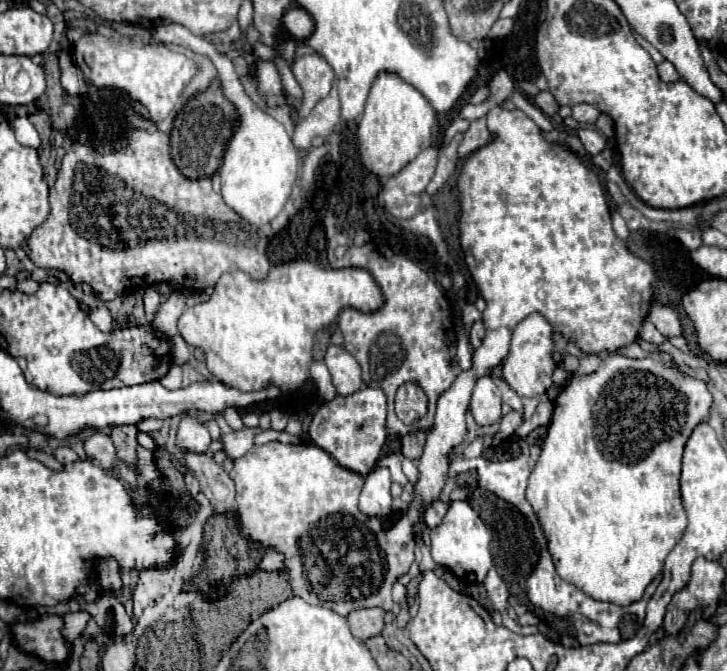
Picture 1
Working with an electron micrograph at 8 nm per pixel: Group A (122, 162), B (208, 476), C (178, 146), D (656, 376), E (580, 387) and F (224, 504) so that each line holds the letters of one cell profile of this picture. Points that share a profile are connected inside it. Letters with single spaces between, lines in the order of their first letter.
A
B F
C
D E

